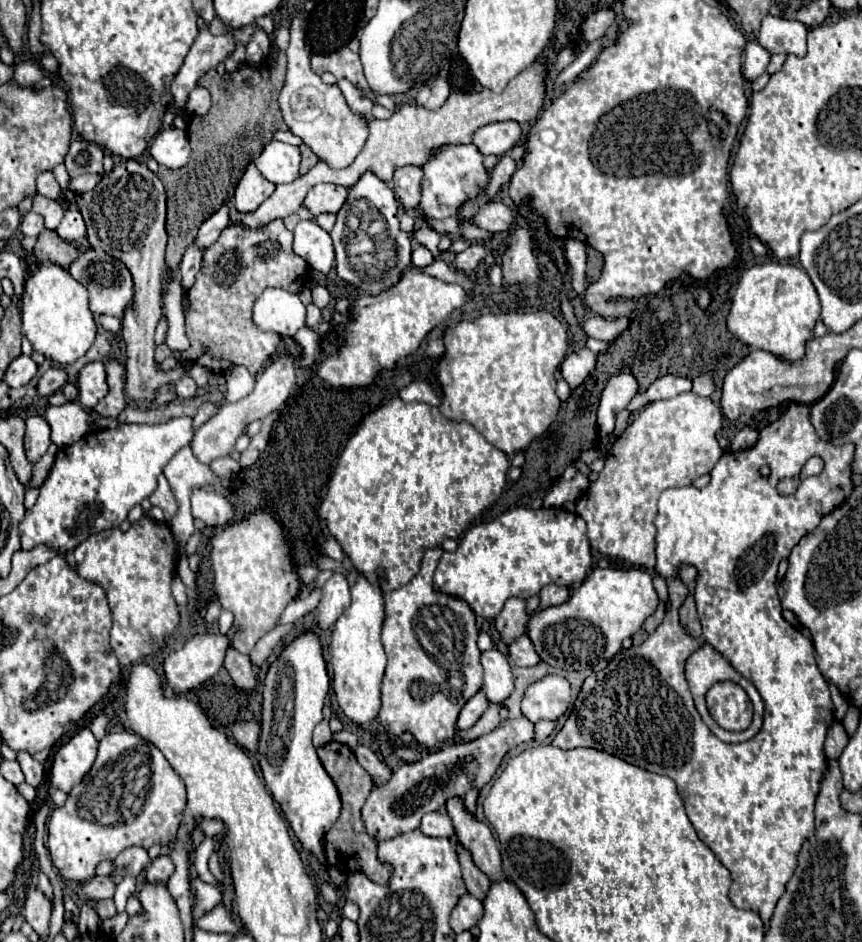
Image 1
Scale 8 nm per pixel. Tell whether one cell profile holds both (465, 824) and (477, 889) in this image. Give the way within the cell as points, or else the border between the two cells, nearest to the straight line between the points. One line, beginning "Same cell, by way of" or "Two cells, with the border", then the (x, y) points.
Two cells, with the border (455, 833), (458, 835), (460, 842), (472, 853), (474, 864), (491, 881)

